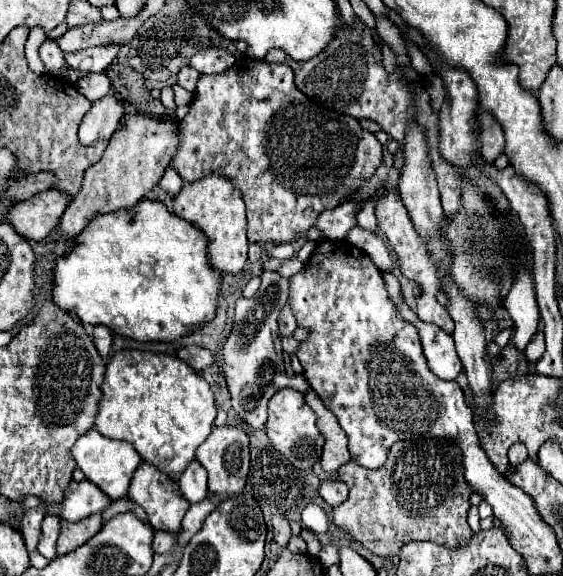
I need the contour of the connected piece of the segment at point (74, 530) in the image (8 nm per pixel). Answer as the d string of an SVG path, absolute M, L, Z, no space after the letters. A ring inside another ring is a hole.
M100 514L84 518L80 522L72 522L72 524L68 524L66 520L62 520L62 532L60 532L58 546L56 546L58 554L64 556L68 552L74 552L82 544L86 544L96 532L100 532L100 528L102 528Z

